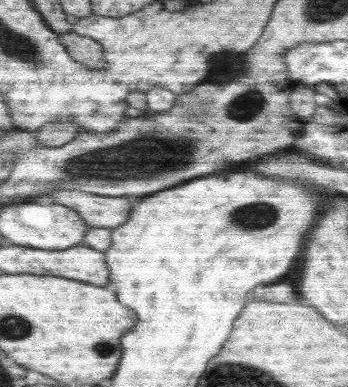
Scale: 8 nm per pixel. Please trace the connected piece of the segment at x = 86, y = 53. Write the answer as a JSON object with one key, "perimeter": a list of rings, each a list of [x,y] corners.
{"perimeter":[[[74,32],[61,34],[60,38],[67,49],[67,53],[74,61],[90,69],[102,69],[104,67],[104,51],[100,43],[94,39]]]}

